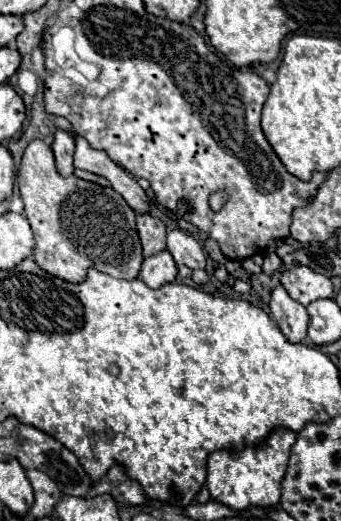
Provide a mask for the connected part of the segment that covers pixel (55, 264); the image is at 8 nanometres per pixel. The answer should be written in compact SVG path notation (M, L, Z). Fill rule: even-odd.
M41 139L29 143L17 169L17 185L25 203L25 217L35 235L33 261L47 273L79 283L87 269L95 267L117 279L137 279L143 251L135 227L135 211L111 187L83 179L61 177L55 169L53 151Z

